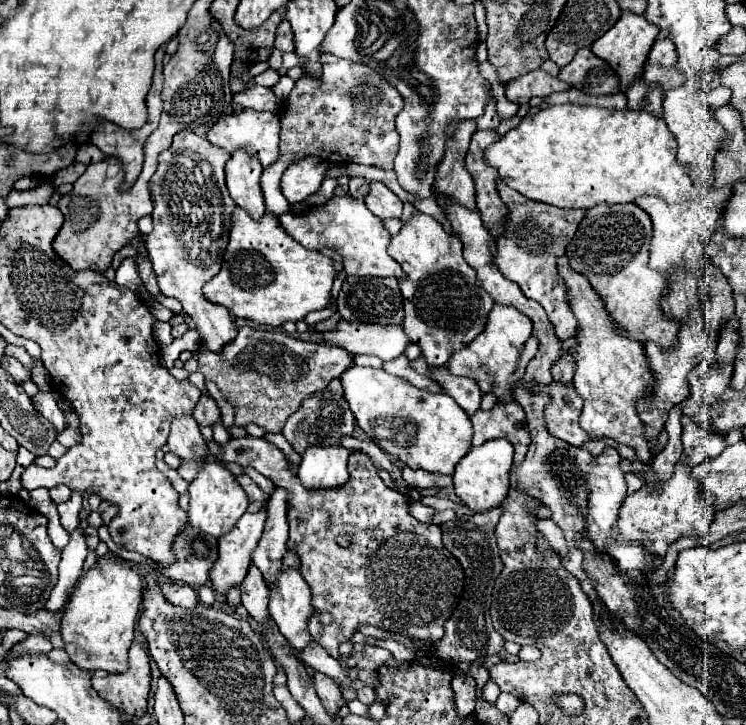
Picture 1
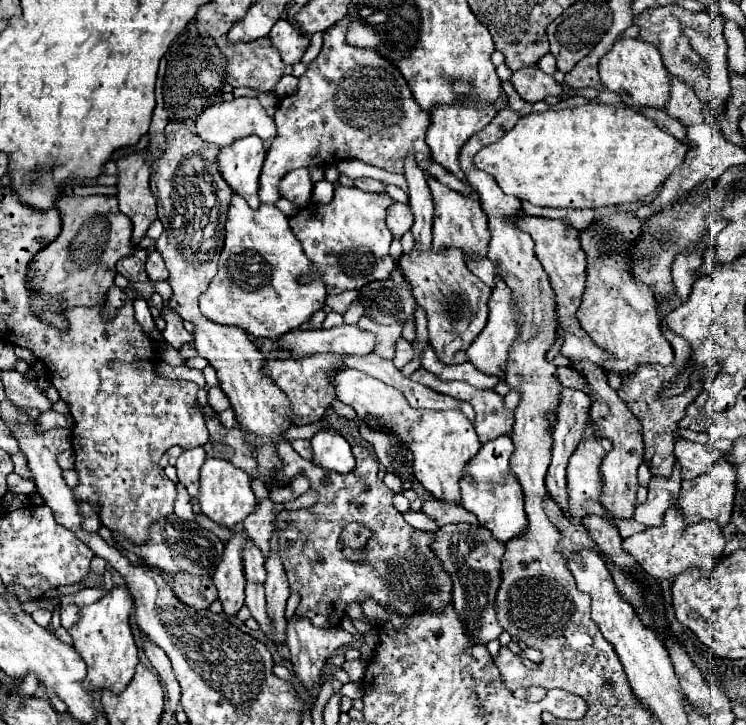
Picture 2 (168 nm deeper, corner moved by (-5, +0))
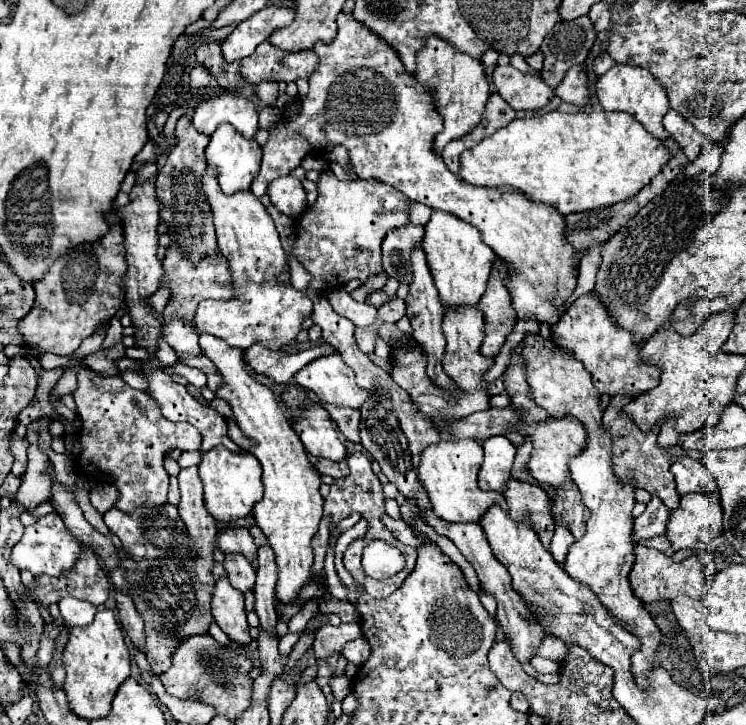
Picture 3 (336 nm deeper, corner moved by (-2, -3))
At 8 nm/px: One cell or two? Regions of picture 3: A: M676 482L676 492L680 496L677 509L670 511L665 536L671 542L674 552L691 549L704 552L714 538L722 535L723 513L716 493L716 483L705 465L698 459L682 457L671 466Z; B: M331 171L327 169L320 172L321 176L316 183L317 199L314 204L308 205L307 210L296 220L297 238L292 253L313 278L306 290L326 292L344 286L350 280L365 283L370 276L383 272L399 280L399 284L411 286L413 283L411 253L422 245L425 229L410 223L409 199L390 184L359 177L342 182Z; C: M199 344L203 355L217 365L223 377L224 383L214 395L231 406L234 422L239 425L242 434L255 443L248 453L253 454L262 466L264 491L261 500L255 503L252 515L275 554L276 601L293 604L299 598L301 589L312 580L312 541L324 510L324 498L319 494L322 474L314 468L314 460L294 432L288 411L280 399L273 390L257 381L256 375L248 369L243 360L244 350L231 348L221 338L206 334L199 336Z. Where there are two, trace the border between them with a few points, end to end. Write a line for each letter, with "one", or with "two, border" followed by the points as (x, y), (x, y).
A: two, border (715, 493), (692, 492), (680, 497)
B: two, border (409, 223), (397, 226), (384, 237), (381, 243), (381, 264), (384, 271)
C: one

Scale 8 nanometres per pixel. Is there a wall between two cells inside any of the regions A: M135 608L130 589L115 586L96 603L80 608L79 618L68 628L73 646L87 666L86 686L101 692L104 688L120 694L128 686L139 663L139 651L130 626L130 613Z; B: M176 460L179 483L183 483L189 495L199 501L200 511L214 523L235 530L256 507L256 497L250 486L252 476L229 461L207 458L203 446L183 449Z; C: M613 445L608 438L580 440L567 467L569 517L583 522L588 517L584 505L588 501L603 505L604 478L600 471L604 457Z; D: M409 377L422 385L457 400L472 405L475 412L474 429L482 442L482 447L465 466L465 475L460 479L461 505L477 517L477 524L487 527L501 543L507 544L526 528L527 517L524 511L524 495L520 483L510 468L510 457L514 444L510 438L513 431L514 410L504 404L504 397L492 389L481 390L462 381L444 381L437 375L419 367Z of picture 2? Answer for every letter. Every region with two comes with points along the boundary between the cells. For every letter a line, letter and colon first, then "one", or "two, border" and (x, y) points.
A: one
B: two, border (207, 458), (198, 471), (198, 499)
C: one
D: two, border (509, 434), (499, 434), (482, 444)

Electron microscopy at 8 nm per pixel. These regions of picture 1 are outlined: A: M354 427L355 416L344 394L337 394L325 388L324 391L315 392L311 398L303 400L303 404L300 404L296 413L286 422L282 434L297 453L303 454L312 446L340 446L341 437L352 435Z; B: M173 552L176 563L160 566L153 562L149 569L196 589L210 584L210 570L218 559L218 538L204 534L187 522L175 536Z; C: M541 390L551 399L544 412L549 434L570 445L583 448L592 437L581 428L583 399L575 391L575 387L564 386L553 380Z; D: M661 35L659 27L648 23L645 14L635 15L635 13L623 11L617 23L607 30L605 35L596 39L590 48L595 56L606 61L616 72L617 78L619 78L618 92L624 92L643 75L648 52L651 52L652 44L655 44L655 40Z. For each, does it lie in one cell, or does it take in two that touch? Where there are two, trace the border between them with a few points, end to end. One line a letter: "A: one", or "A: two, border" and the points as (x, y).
A: one
B: one
C: one
D: one

